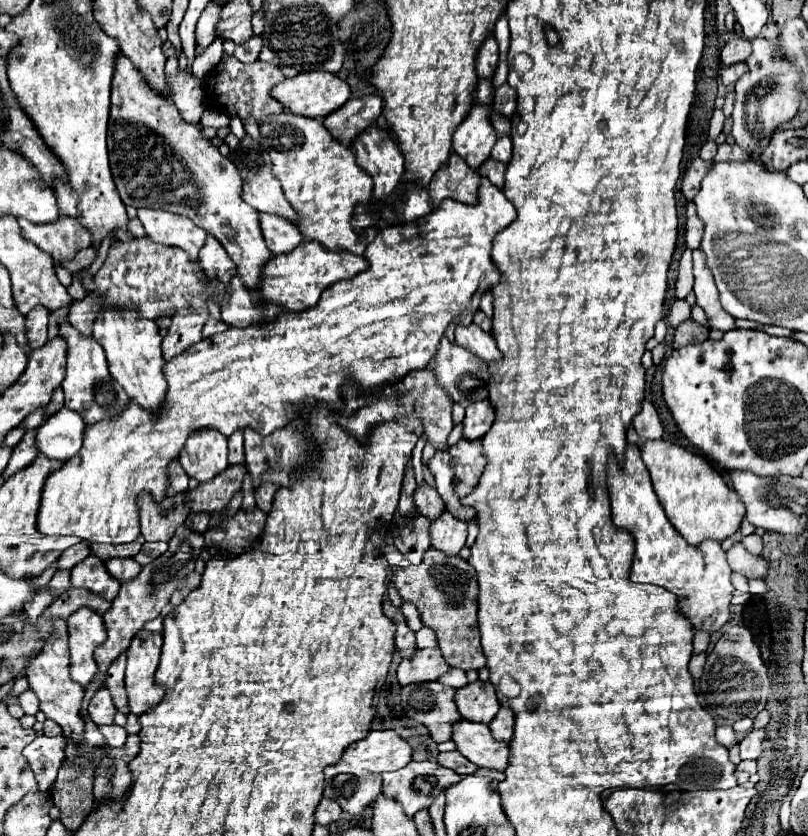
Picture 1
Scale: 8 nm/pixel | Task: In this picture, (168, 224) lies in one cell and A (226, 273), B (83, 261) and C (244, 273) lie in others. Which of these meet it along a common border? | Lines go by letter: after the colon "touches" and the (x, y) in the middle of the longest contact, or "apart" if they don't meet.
A: touches (205, 242)
B: apart
C: touches (179, 214)

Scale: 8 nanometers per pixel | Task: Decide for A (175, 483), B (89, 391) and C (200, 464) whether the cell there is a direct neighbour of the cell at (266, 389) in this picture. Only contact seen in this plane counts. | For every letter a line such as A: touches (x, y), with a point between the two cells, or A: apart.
A: touches (167, 475)
B: touches (101, 420)
C: touches (200, 429)

